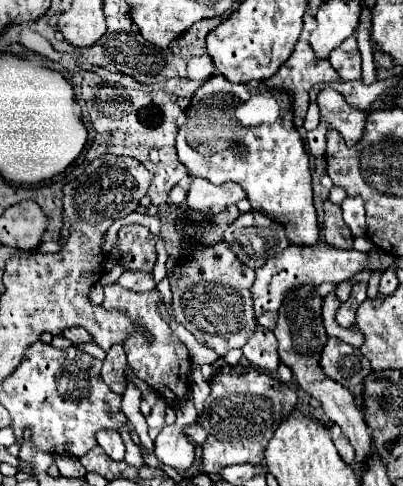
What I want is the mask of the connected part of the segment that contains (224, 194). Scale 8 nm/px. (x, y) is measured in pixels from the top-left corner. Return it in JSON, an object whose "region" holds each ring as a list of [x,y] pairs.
{"region":[[[196,177],[188,191],[188,207],[194,211],[210,213],[210,215],[220,213],[242,199],[246,199],[244,189],[232,181],[224,185],[212,185],[210,181]]]}

